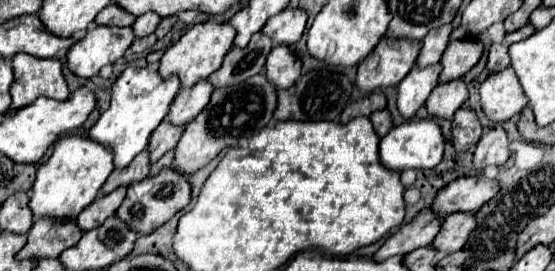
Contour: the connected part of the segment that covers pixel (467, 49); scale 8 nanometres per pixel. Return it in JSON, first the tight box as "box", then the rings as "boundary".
{"box":[440,39,482,83],"boundary":[[[470,39],[470,41],[450,41],[450,45],[446,47],[440,65],[442,65],[442,73],[440,73],[440,83],[448,83],[454,81],[458,77],[464,77],[482,57],[482,41],[478,39]]]}

